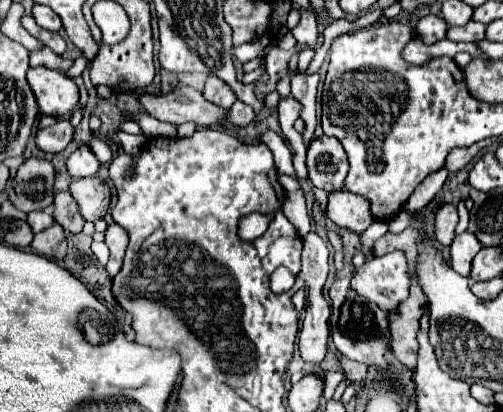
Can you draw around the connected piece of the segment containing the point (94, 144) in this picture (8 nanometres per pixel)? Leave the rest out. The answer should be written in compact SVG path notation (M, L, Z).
M90 138L90 140L88 140L88 146L90 146L90 150L94 152L94 156L98 158L98 162L100 162L100 164L106 164L106 162L113 160L113 152L104 140Z

